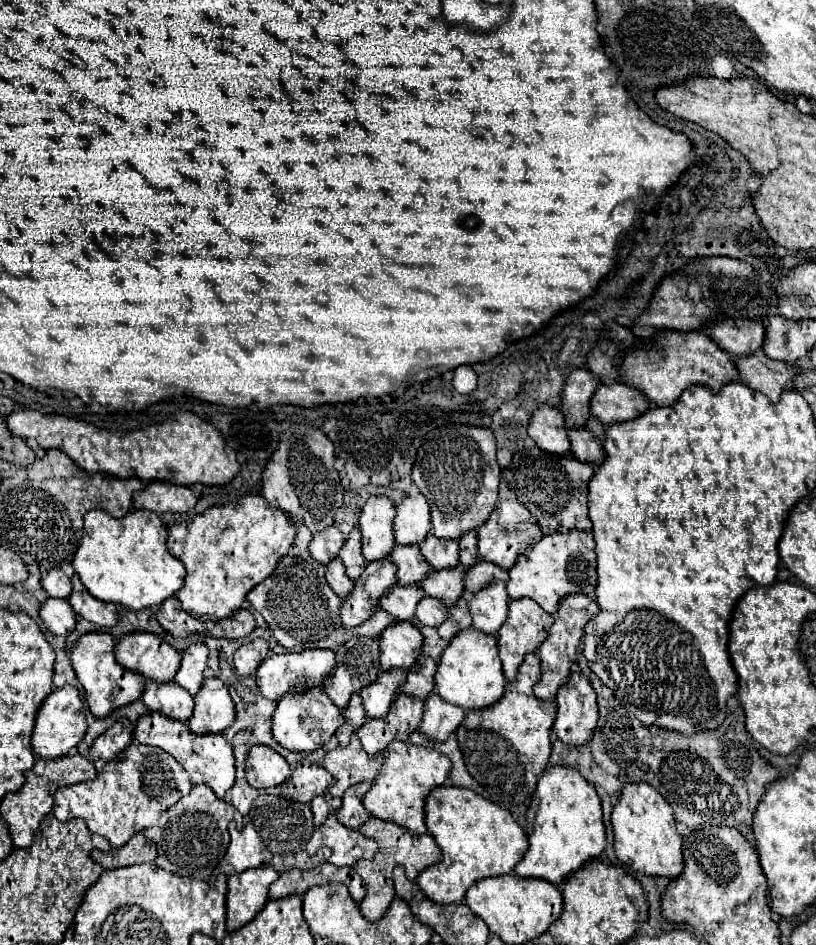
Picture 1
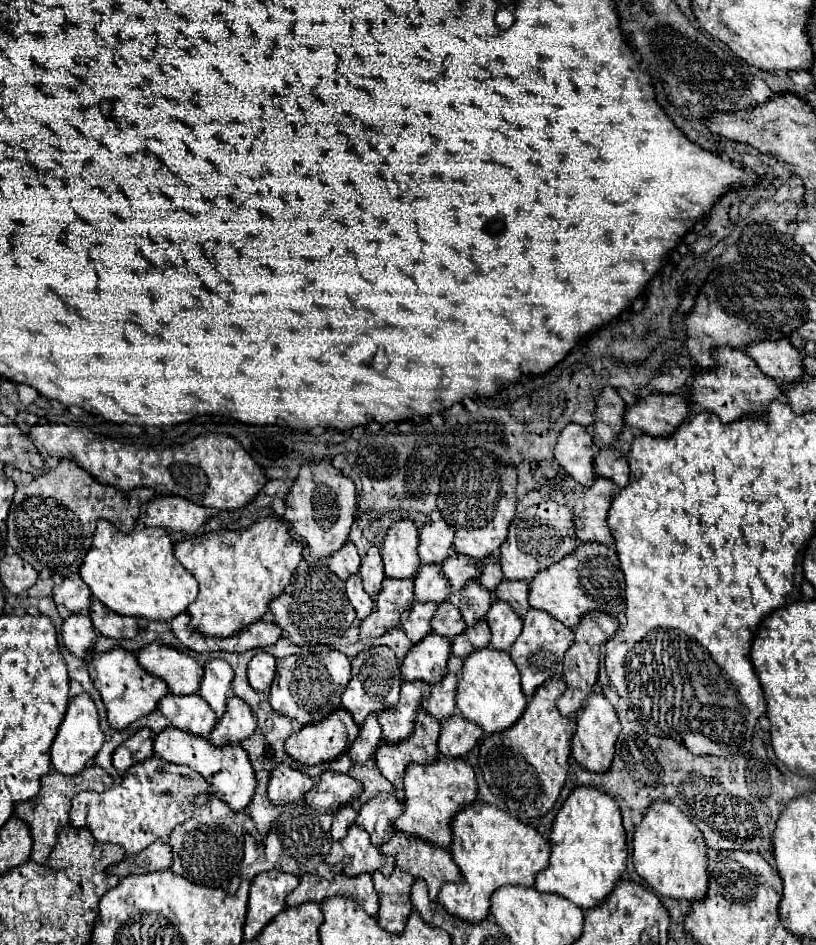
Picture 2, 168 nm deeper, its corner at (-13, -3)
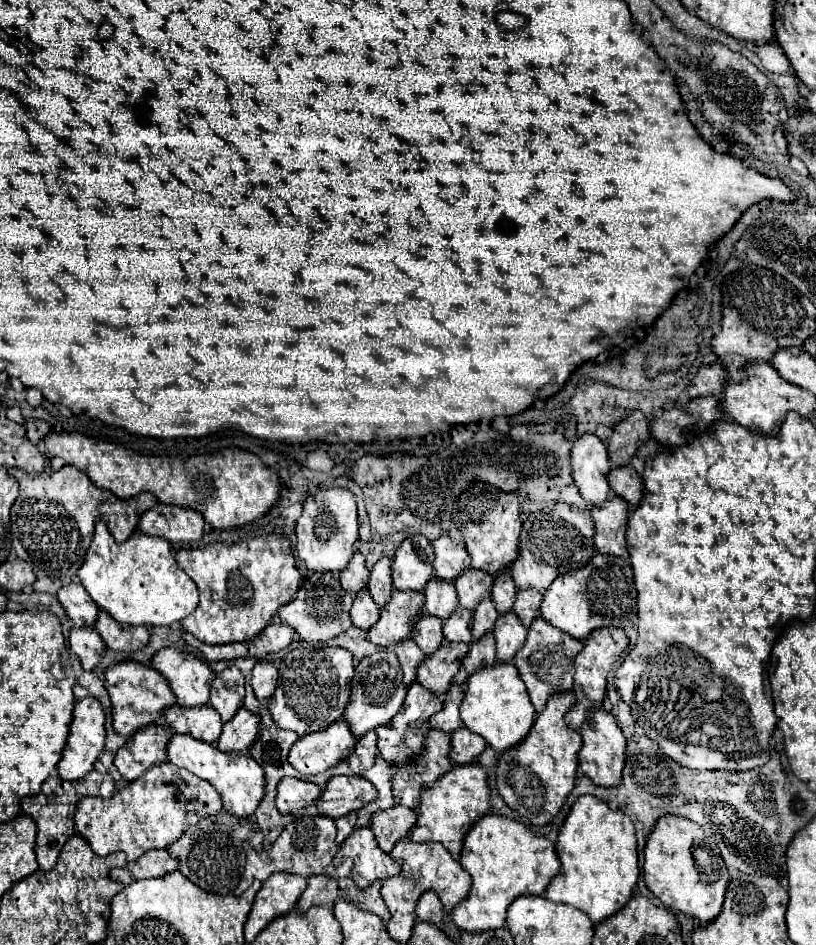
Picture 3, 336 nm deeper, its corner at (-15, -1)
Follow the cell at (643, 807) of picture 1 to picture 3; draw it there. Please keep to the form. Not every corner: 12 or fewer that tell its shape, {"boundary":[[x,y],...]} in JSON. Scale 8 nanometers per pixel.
{"boundary":[[661,817],[643,853],[665,907],[709,923],[729,871],[697,823]]}

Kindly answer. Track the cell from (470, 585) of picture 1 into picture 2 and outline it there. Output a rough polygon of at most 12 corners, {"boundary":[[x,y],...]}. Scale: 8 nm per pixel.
{"boundary":[[501,581],[493,593],[519,617],[531,609],[525,581]]}

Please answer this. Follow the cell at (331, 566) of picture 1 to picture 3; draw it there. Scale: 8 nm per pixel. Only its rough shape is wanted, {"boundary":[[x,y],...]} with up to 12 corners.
{"boundary":[[367,589],[355,595],[349,611],[353,625],[369,629],[379,619],[379,607]]}

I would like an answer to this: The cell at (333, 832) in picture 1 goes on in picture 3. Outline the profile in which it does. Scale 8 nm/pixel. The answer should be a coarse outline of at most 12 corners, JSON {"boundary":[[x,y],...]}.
{"boundary":[[369,827],[355,829],[333,861],[353,859],[361,889],[401,869],[379,849]]}

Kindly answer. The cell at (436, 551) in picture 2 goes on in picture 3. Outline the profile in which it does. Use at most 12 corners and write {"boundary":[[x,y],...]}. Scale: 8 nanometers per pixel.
{"boundary":[[449,535],[431,541],[433,573],[453,581],[469,567],[469,553]]}

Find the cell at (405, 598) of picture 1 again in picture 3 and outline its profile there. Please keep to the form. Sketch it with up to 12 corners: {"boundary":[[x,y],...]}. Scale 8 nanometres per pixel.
{"boundary":[[423,615],[411,631],[413,641],[431,655],[443,641],[439,617]]}

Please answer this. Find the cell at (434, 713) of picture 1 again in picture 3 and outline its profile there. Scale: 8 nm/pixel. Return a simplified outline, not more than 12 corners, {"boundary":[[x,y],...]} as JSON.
{"boundary":[[465,727],[451,733],[453,763],[471,763],[485,749],[483,737]]}

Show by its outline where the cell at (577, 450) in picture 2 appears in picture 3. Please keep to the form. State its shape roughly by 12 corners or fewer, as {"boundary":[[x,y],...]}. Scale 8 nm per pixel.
{"boundary":[[585,433],[571,449],[573,481],[589,505],[609,497],[609,455]]}

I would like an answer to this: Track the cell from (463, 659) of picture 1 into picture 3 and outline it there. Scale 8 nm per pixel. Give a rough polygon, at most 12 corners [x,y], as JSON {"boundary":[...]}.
{"boundary":[[513,663],[467,679],[461,719],[495,751],[529,733],[535,709]]}

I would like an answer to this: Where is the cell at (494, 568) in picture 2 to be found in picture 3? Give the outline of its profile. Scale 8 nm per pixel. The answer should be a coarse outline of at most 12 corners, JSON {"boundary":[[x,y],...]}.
{"boundary":[[509,569],[495,577],[491,599],[499,613],[513,607],[515,587]]}

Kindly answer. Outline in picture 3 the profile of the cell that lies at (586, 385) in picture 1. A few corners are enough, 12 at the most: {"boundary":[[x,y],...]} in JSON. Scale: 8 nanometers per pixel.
{"boundary":[[641,411],[613,425],[607,441],[613,467],[627,465],[649,439]]}

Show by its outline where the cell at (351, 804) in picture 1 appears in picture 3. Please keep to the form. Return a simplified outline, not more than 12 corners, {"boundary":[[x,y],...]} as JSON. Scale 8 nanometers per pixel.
{"boundary":[[403,805],[373,813],[375,841],[389,853],[409,835],[417,811]]}

